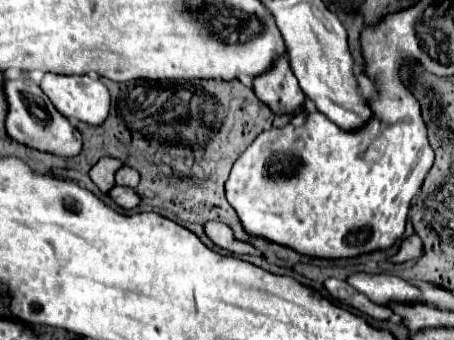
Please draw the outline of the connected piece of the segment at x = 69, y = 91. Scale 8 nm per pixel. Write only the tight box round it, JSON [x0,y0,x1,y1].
[40,74,110,126]

